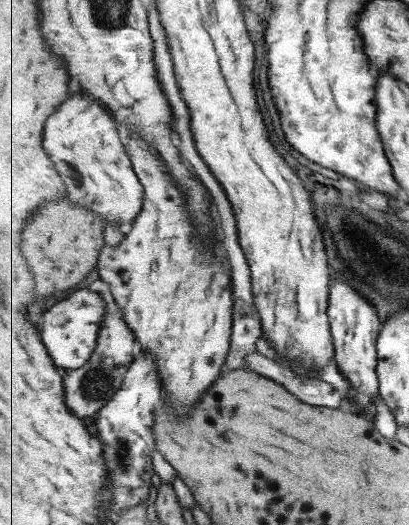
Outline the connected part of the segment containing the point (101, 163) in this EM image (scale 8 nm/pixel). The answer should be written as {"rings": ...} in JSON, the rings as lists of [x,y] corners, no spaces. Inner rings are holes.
{"rings":[[[75,90],[44,130],[44,150],[67,185],[69,198],[97,212],[106,223],[135,223],[144,208],[144,183],[137,176],[117,130],[116,117],[90,94]]]}

